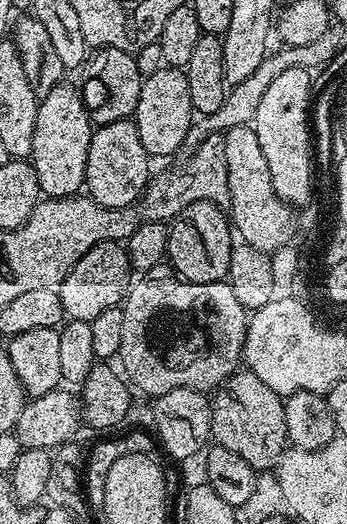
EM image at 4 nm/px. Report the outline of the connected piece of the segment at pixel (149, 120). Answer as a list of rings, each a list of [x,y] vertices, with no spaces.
[[[161,66],[160,70],[144,79],[142,93],[138,97],[138,105],[134,114],[134,122],[138,129],[138,137],[142,137],[142,145],[149,157],[156,155],[172,155],[181,150],[187,130],[190,129],[194,112],[190,101],[190,85],[186,81],[183,70],[178,67]]]

